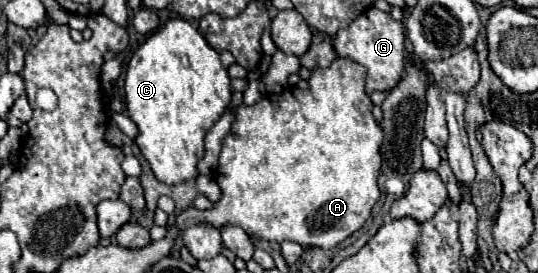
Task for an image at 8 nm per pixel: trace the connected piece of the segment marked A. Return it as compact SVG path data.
M337 58L329 68L319 68L315 66L311 70L311 78L309 78L309 86L307 90L287 90L283 94L275 94L271 98L261 98L257 104L253 106L237 106L233 110L235 120L231 124L231 132L223 138L223 148L219 154L219 166L217 166L217 174L215 180L223 192L221 200L217 202L217 206L213 206L213 210L205 212L205 220L215 226L221 228L223 224L239 224L245 232L249 234L257 234L269 242L299 242L301 246L319 246L319 248L335 248L339 242L343 242L347 236L351 236L353 232L357 232L363 222L369 218L371 208L375 206L375 202L379 200L379 170L381 170L381 142L383 142L383 130L379 128L379 124L375 122L371 110L373 110L373 102L369 98L369 94L365 92L365 76L367 70L361 64L355 64L349 58Z

